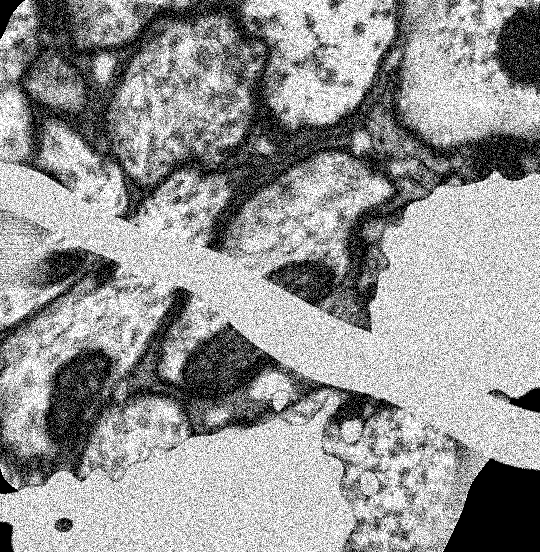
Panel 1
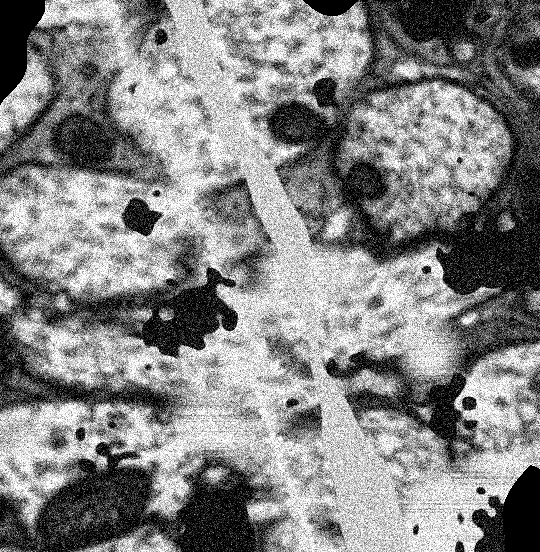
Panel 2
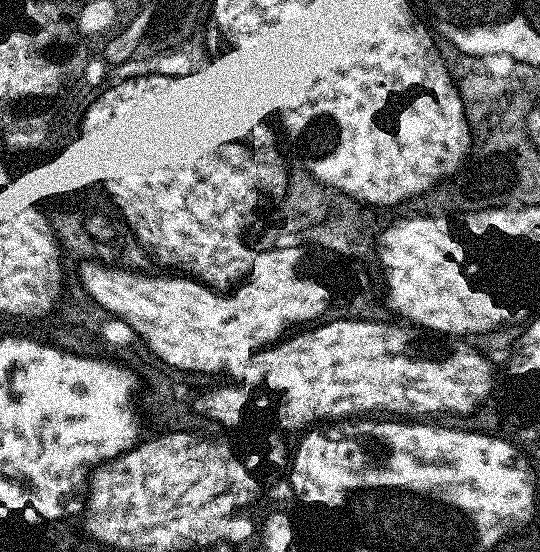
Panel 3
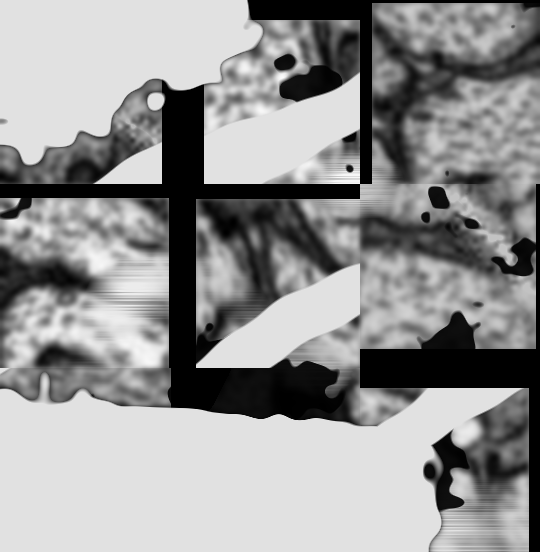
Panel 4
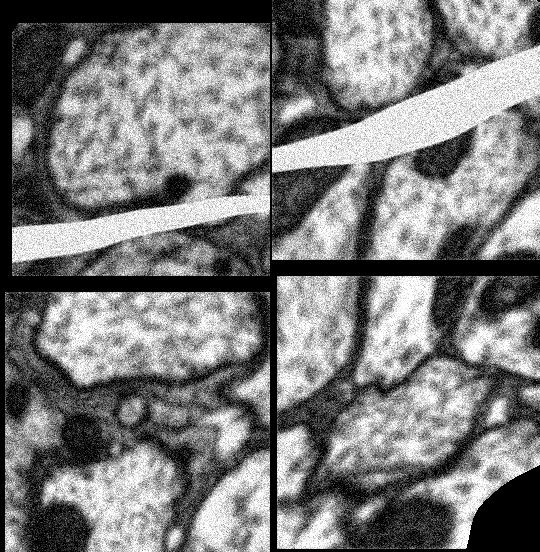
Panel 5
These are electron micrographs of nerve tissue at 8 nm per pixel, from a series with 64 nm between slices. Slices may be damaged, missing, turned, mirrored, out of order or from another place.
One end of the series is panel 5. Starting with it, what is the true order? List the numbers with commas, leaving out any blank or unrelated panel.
5, 1, 3, 2, 4

